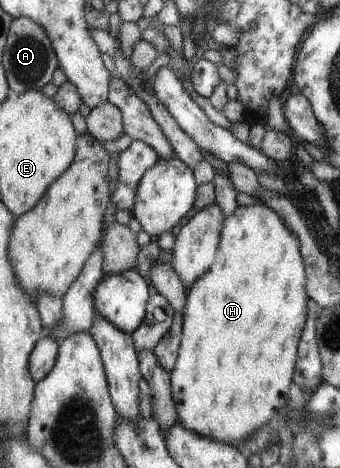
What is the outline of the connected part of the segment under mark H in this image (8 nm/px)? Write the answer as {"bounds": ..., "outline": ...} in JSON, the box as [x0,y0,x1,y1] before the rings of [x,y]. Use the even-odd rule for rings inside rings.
{"bounds":[169,203,306,446],"outline":[[[260,203],[238,205],[229,217],[224,217],[224,226],[221,228],[221,236],[218,239],[217,254],[212,266],[198,280],[189,286],[185,296],[185,305],[181,315],[181,339],[177,350],[177,357],[169,371],[169,390],[172,402],[175,406],[177,420],[181,425],[199,435],[210,437],[215,441],[222,441],[234,446],[242,439],[250,436],[253,430],[268,423],[276,412],[282,412],[282,406],[286,404],[286,392],[290,386],[290,376],[294,362],[297,362],[296,344],[298,336],[301,336],[302,324],[306,320],[306,295],[304,294],[304,263],[301,255],[301,244],[297,236],[282,222],[269,206]]]}

